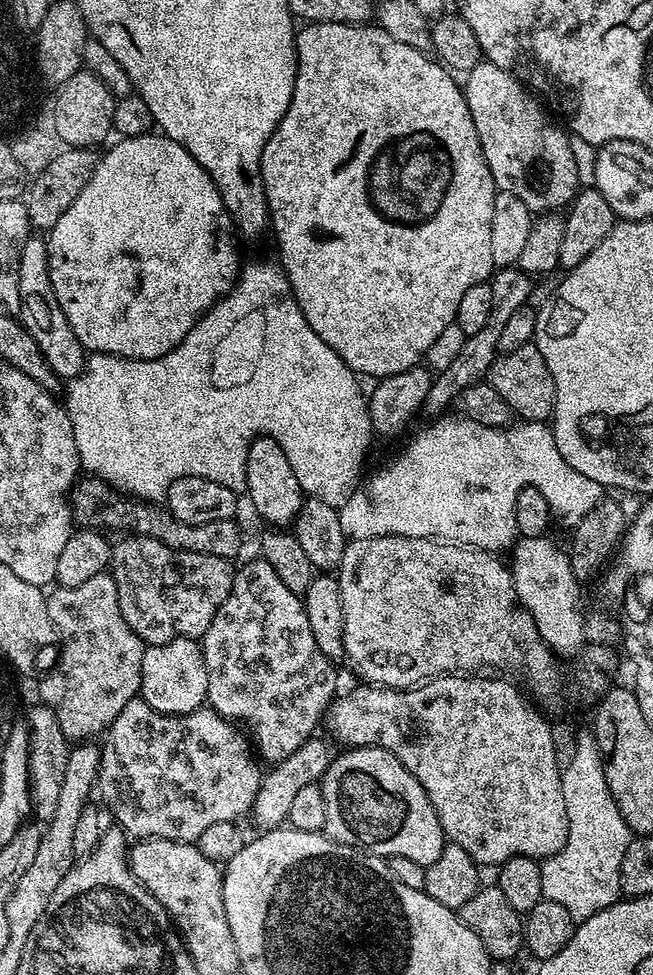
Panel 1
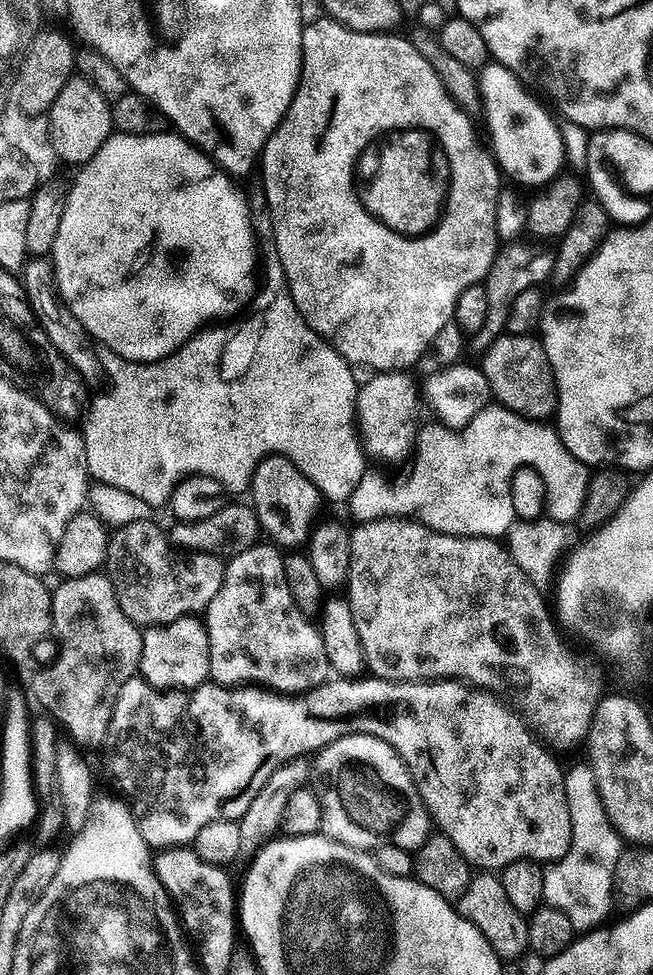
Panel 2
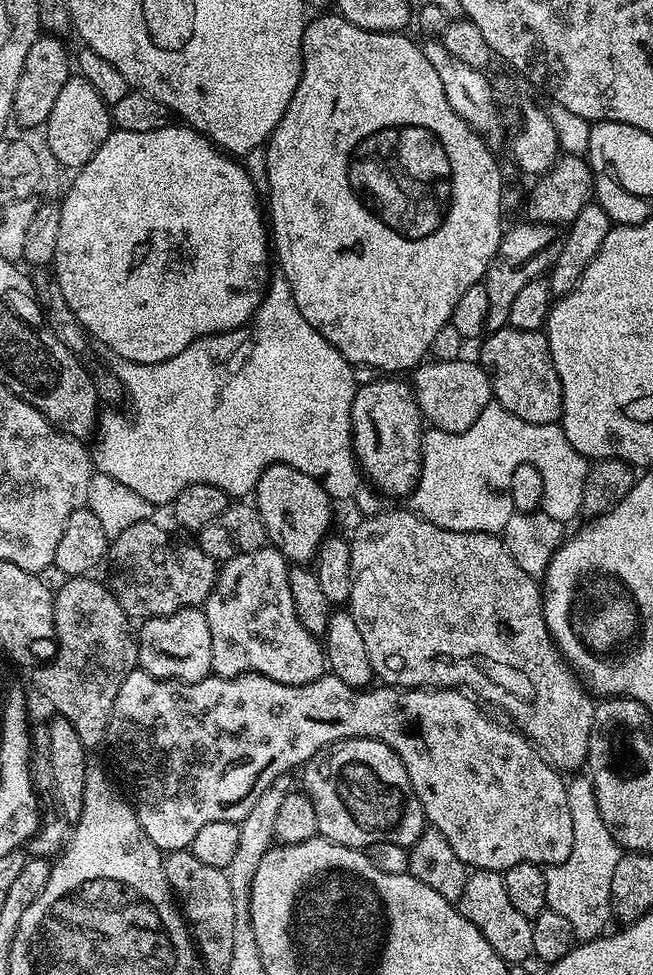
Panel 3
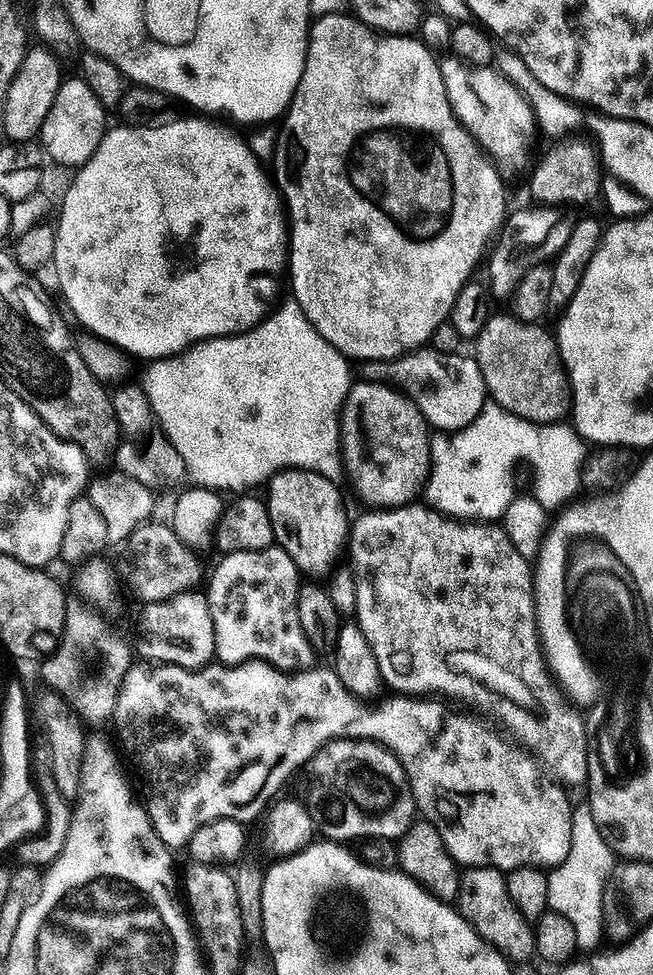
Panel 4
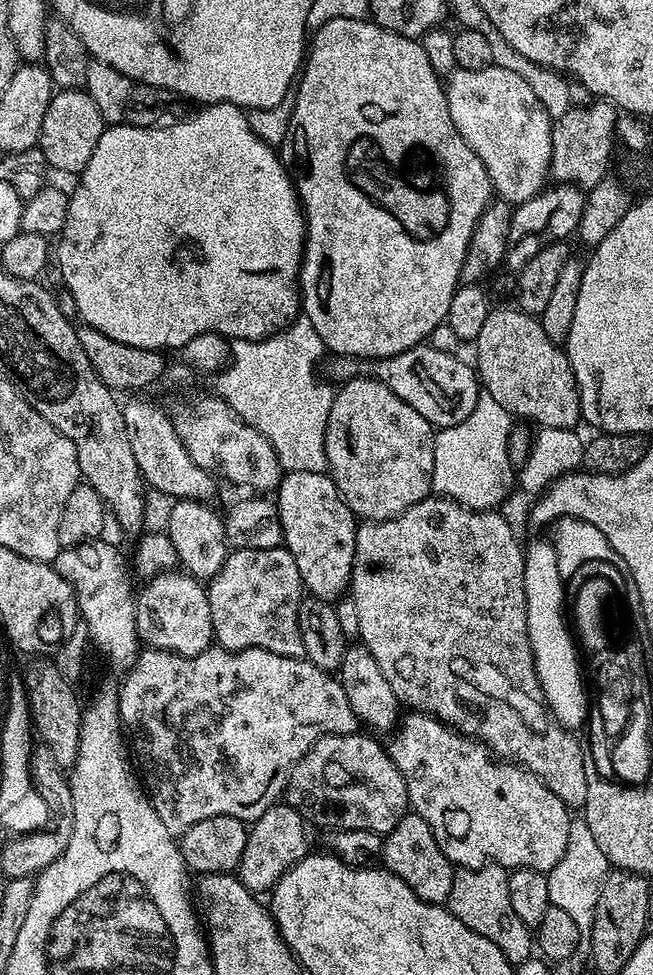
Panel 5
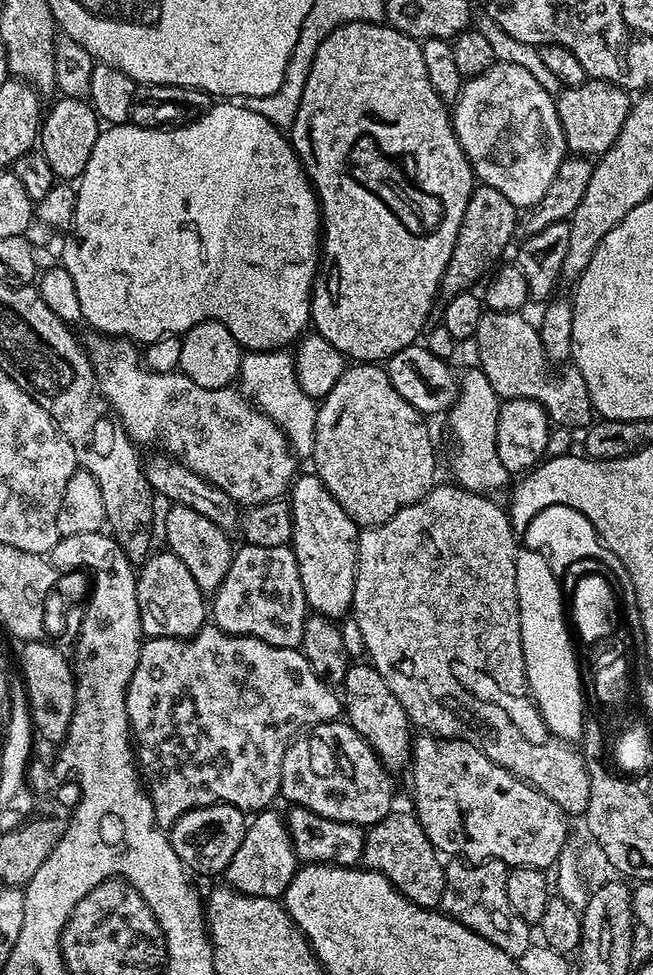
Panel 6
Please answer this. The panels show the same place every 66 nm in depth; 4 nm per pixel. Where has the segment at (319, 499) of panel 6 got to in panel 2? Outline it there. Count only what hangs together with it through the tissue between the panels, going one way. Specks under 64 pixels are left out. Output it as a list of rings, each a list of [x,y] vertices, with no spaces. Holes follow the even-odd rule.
[[[275,454],[263,456],[252,471],[251,496],[250,507],[256,513],[263,535],[268,535],[265,537],[273,545],[284,550],[296,550],[307,541],[317,519],[316,511],[322,505],[322,497],[306,474],[294,466],[294,462]]]

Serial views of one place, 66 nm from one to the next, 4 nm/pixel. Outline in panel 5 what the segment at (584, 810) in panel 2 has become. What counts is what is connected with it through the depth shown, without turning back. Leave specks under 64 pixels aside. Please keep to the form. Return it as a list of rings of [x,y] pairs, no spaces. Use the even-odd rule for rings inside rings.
[[[583,818],[573,819],[570,838],[566,838],[566,854],[562,854],[558,866],[554,866],[548,873],[548,885],[552,907],[570,914],[574,926],[578,926],[579,951],[584,954],[591,953],[592,950],[590,934],[594,922],[594,906],[598,906],[598,890],[609,871],[610,865],[606,854],[602,854],[598,842],[594,842],[594,834],[590,834],[590,826],[586,826]]]

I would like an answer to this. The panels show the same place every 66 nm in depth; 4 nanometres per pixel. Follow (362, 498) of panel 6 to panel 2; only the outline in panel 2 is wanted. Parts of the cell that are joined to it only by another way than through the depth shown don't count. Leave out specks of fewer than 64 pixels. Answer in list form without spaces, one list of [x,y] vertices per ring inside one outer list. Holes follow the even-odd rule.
[[[407,371],[402,372],[377,372],[369,375],[369,380],[359,385],[356,393],[356,419],[358,431],[362,437],[364,451],[369,457],[377,456],[380,460],[400,460],[413,451],[416,443],[416,396],[418,400],[418,384],[408,377]]]

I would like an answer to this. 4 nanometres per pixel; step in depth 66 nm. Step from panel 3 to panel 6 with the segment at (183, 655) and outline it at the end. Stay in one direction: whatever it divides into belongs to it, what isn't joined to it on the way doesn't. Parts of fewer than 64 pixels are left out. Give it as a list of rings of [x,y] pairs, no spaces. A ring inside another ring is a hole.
[[[171,550],[151,553],[141,564],[136,580],[140,631],[149,639],[178,637],[188,639],[205,627],[208,604],[205,593],[190,575],[190,570]]]

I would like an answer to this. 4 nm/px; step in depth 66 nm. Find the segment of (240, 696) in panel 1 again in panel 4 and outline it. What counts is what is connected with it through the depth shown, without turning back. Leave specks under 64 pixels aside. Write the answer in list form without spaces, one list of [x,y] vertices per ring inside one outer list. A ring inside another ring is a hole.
[[[279,546],[262,550],[225,552],[208,580],[206,595],[214,626],[215,659],[222,664],[241,664],[247,660],[265,660],[284,672],[304,672],[317,663],[318,654],[306,642],[298,622],[298,590],[302,573],[294,566],[290,554]]]

